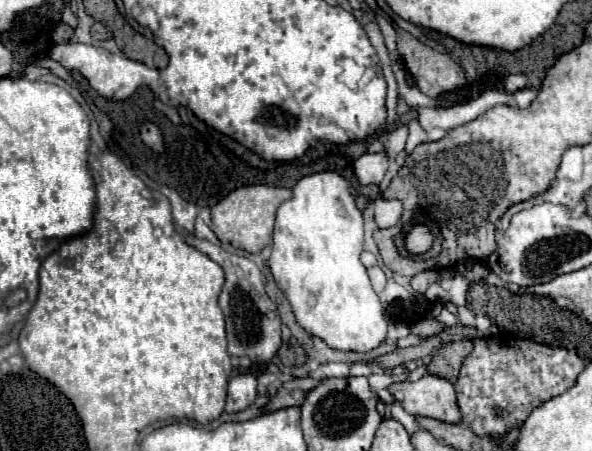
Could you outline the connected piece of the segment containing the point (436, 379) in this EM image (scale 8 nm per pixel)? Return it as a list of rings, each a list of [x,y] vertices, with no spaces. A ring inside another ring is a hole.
[[[427,374],[417,382],[397,382],[389,388],[389,392],[413,416],[425,416],[453,424],[461,422],[455,388],[441,376]]]

